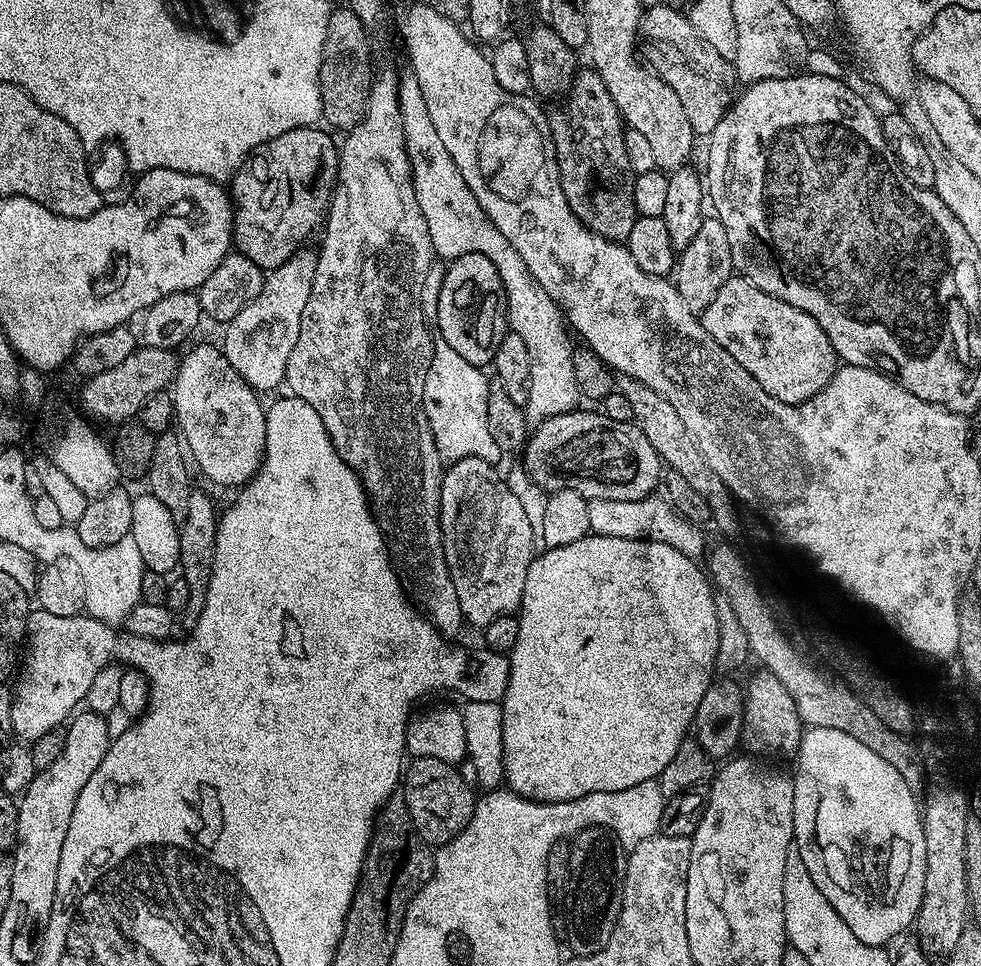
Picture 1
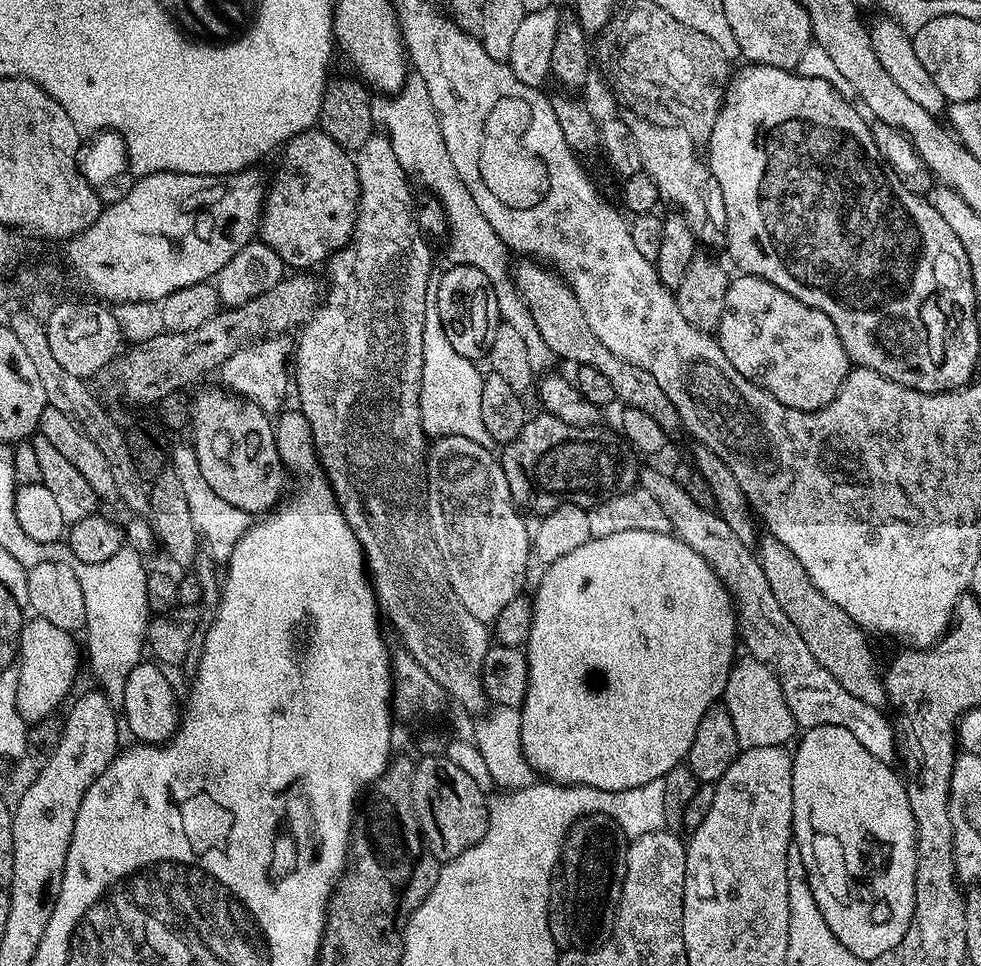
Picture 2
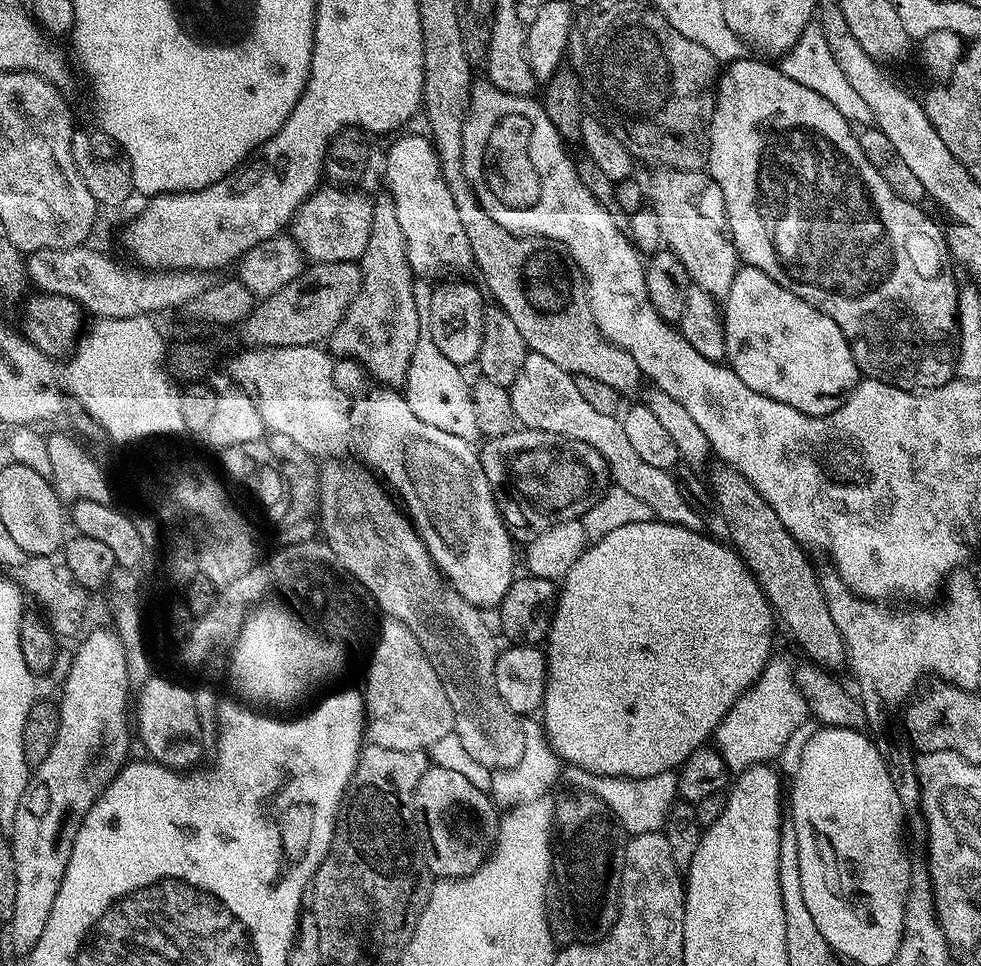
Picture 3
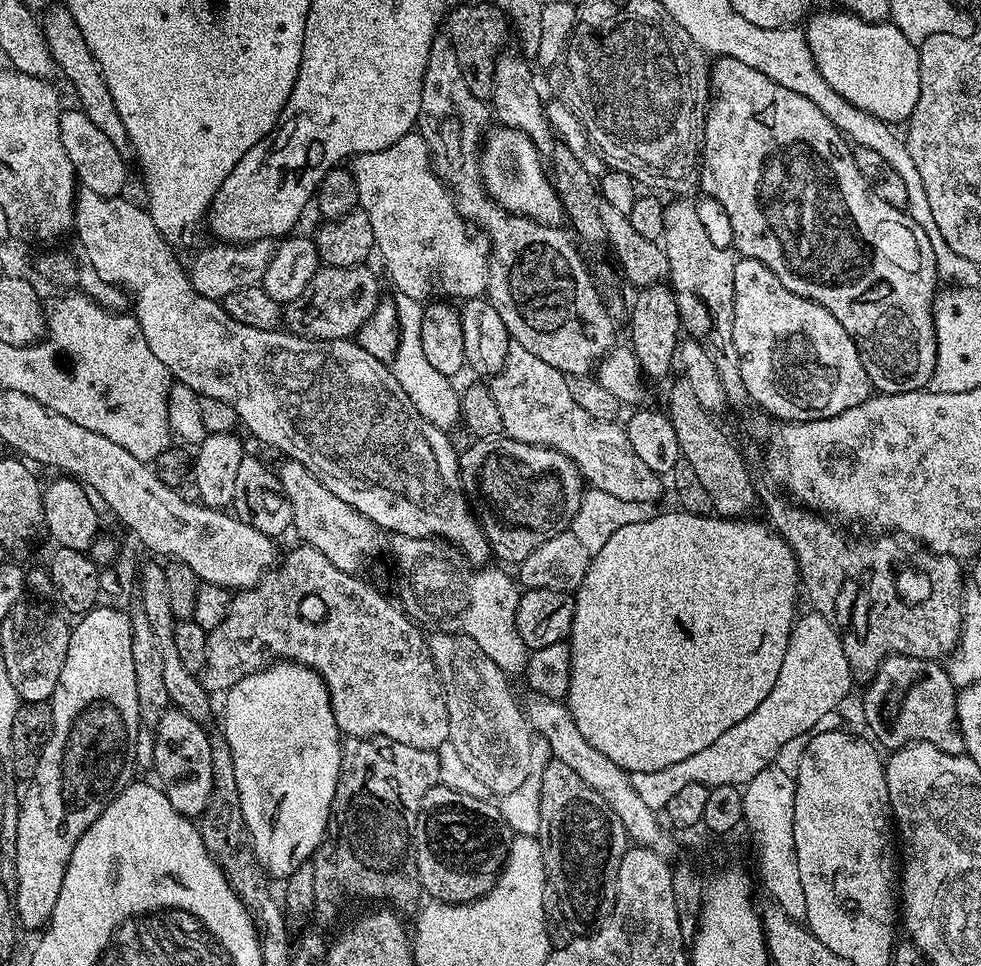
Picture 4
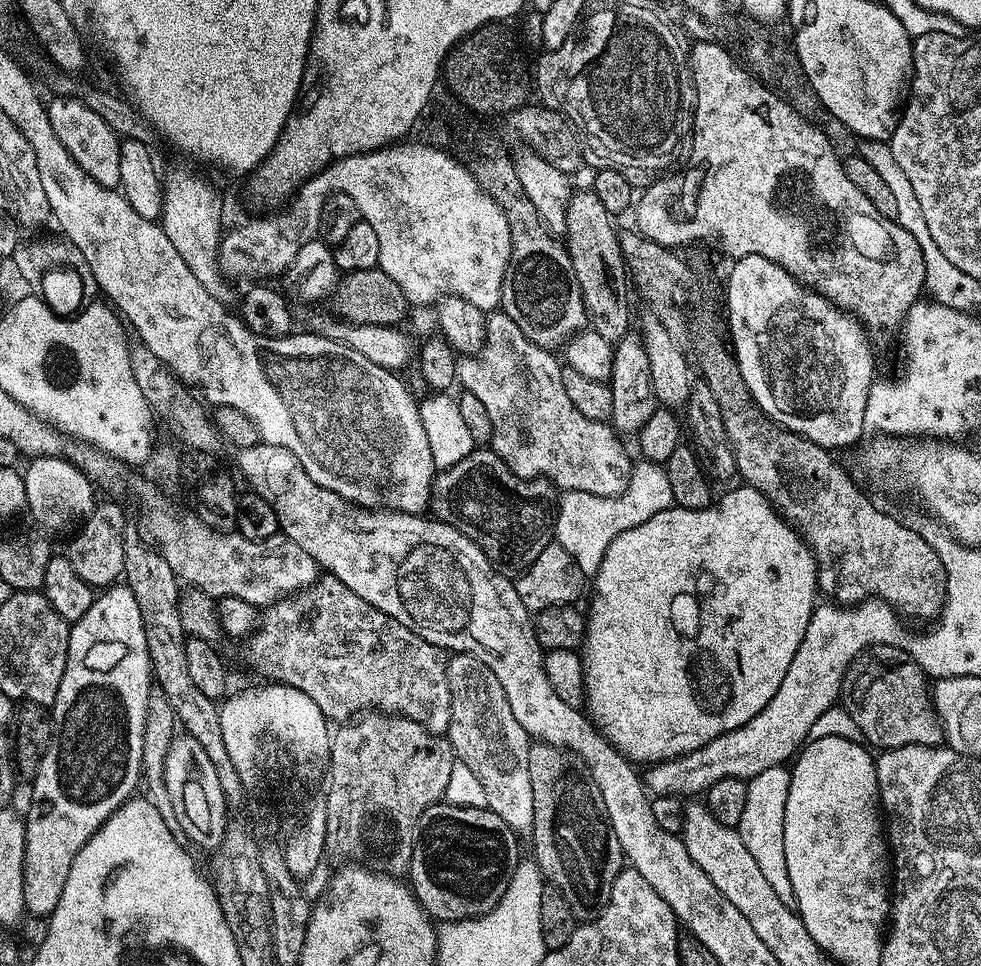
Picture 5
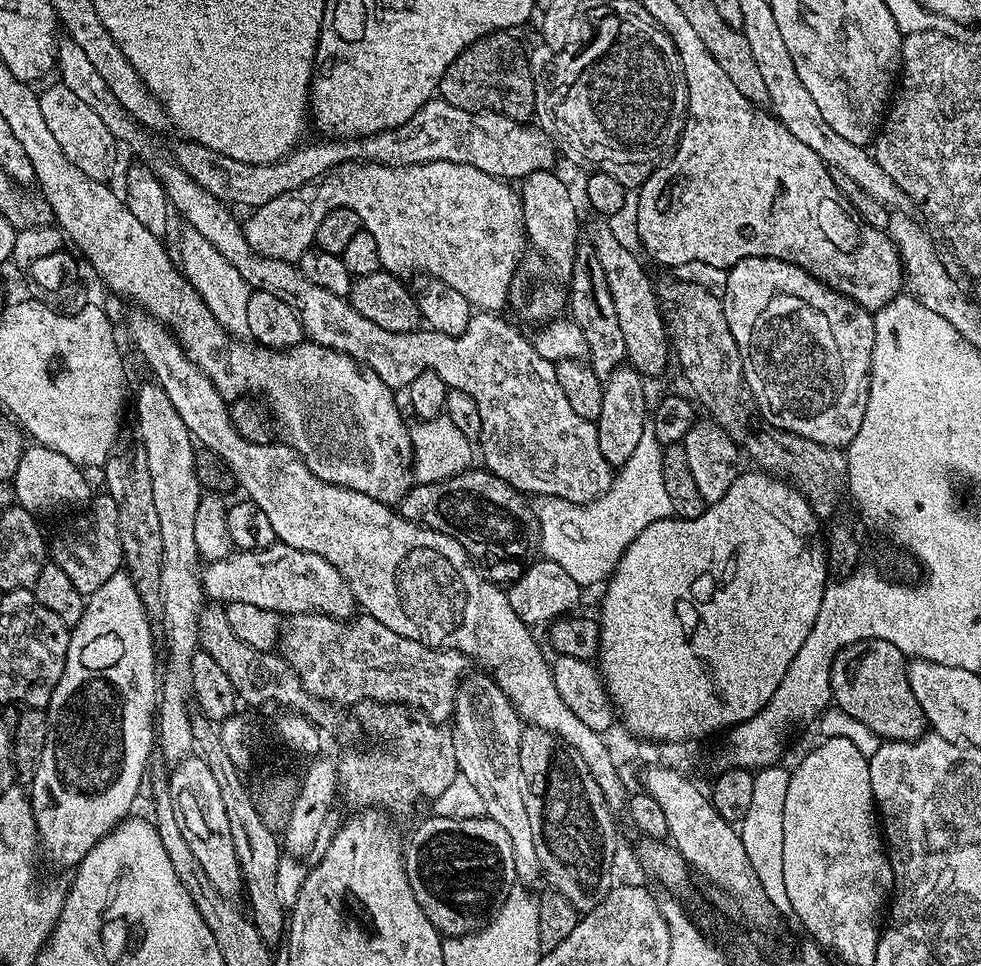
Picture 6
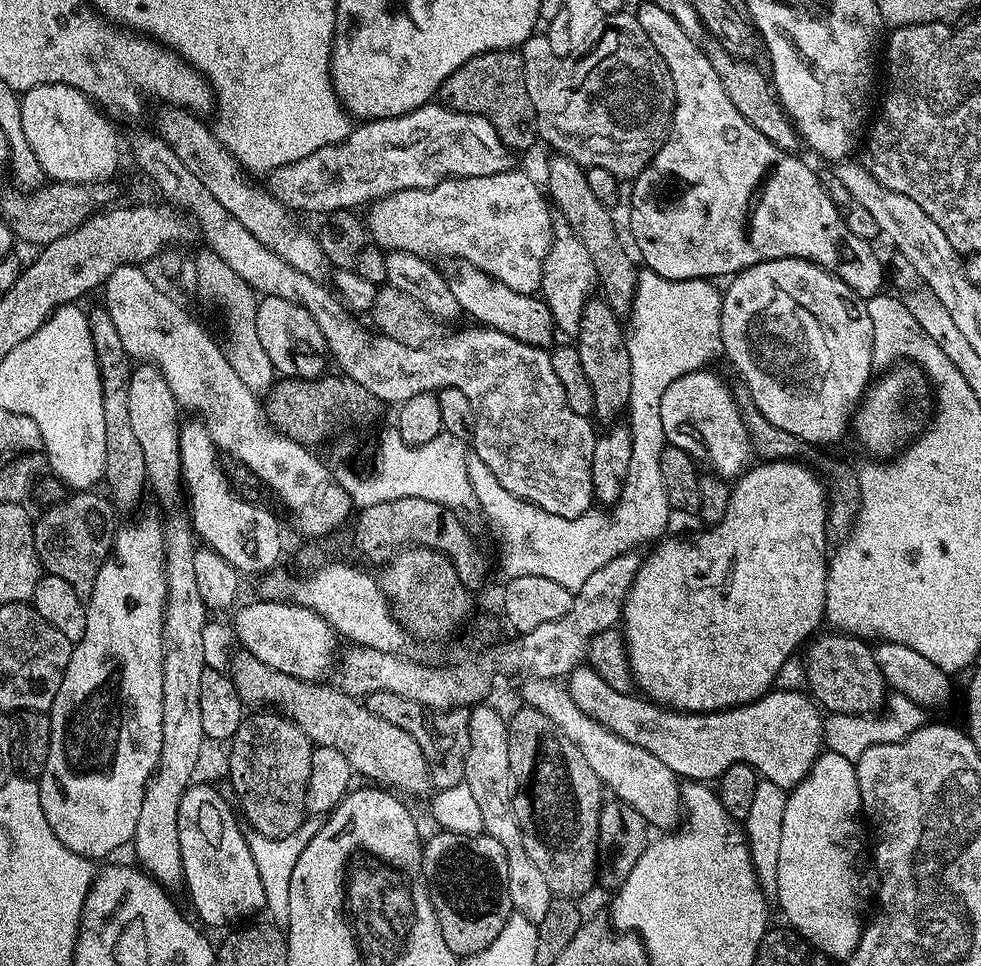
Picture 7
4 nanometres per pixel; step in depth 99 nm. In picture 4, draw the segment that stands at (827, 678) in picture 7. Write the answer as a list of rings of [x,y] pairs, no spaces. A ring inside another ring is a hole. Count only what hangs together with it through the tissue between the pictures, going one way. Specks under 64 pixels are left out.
[[[887,656],[865,688],[868,689],[864,692],[864,720],[872,731],[871,739],[881,749],[929,744],[946,754],[965,755],[963,735],[956,716],[958,689],[943,663],[909,656]]]

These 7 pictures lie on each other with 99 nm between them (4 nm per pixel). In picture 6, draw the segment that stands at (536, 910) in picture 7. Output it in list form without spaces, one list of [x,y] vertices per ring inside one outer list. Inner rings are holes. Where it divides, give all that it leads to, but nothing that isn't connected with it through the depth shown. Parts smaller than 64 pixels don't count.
[[[476,672],[465,675],[456,688],[456,701],[452,711],[450,727],[453,731],[454,750],[456,751],[456,767],[459,775],[470,778],[471,784],[478,789],[482,797],[486,815],[506,834],[510,834],[510,846],[514,846],[514,870],[517,881],[525,885],[541,883],[542,873],[538,862],[538,850],[534,850],[534,833],[530,830],[530,814],[526,814],[526,785],[520,761],[520,733],[522,721],[512,700],[500,689],[491,675]]]

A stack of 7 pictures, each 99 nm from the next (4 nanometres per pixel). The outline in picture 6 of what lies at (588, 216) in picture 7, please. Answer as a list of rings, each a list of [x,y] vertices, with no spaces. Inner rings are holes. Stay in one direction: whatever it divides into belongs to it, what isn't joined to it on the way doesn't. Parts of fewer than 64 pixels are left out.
[[[600,222],[593,230],[590,244],[609,283],[609,292],[618,312],[618,324],[622,326],[622,337],[626,342],[627,363],[645,377],[660,376],[668,364],[668,352],[670,356],[670,332],[666,327],[666,316],[664,324],[664,316],[660,313],[662,304],[657,289],[652,289],[652,280],[640,265],[639,258],[604,224],[607,223]]]

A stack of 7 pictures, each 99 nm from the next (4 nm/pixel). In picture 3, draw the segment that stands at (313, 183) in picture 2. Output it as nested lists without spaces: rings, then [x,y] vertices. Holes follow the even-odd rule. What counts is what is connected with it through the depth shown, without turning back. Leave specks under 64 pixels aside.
[[[344,186],[317,187],[292,217],[290,235],[309,261],[356,262],[370,242],[373,201]]]

